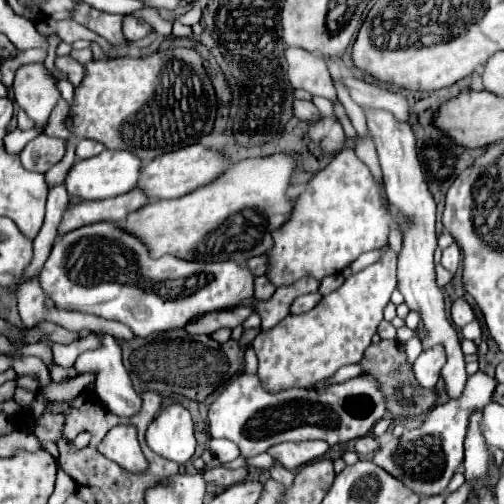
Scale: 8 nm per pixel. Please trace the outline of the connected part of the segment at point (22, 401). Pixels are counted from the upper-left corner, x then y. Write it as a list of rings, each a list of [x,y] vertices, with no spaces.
[[[17,387],[15,389],[15,395],[13,395],[13,399],[21,405],[21,407],[27,407],[33,399],[35,399],[35,395],[37,395],[37,391],[31,391],[31,389],[23,389],[23,387]]]

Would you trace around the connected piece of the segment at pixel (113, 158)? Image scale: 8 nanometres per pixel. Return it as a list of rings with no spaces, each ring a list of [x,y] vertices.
[[[103,149],[99,155],[91,159],[77,161],[67,177],[65,177],[65,187],[69,193],[75,193],[83,199],[107,199],[107,197],[117,197],[123,193],[129,193],[131,189],[137,187],[139,177],[141,177],[143,161],[135,157],[129,151],[117,151],[117,149]]]

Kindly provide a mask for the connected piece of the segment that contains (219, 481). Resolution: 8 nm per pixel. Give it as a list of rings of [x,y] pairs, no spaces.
[[[211,467],[203,471],[203,479],[207,485],[215,485],[219,491],[225,487],[231,487],[233,483],[239,483],[247,477],[247,469],[223,469],[223,467]]]

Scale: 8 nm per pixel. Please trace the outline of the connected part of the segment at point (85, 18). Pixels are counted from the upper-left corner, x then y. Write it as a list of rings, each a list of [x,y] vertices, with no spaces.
[[[77,3],[71,17],[81,23],[83,27],[95,31],[97,35],[101,35],[103,39],[107,39],[111,45],[119,47],[123,43],[127,43],[125,35],[123,35],[123,15],[113,15],[113,13],[103,13],[97,9],[91,9],[89,5]]]

